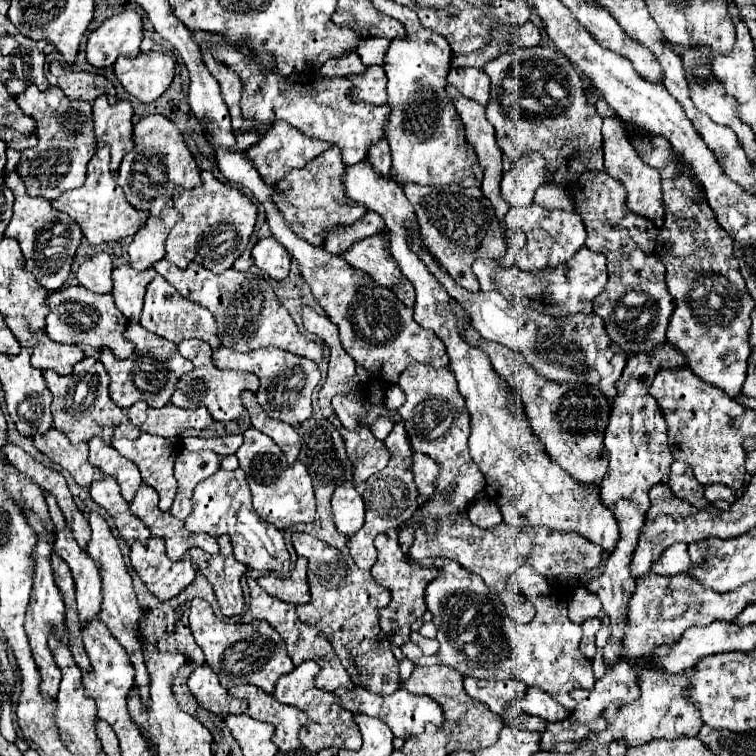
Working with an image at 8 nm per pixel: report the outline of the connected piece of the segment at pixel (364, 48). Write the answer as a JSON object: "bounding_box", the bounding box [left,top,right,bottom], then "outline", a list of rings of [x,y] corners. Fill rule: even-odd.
{"bounding_box":[358,38,390,66],"outline":[[[362,38],[362,42],[358,42],[358,56],[362,60],[364,66],[382,66],[382,58],[388,50],[390,40],[386,38]]]}

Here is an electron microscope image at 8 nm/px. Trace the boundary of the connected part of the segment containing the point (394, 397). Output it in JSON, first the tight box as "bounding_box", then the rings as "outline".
{"bounding_box":[384,384,406,412],"outline":[[[394,384],[394,386],[390,386],[390,388],[388,388],[388,392],[386,392],[384,406],[386,406],[386,410],[396,412],[396,410],[398,410],[398,408],[404,404],[404,400],[406,400],[406,396],[404,396],[402,388],[400,388],[398,384]]]}

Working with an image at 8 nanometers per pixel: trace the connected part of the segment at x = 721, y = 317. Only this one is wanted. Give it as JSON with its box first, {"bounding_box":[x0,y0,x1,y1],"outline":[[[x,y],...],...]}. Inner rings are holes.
{"bounding_box":[624,126,754,398],"outline":[[[624,126],[624,130],[638,156],[662,174],[666,218],[658,232],[656,254],[666,266],[666,286],[676,302],[666,338],[670,346],[684,354],[690,370],[700,380],[720,388],[730,398],[736,398],[742,394],[746,360],[752,350],[748,344],[748,334],[754,298],[750,298],[746,282],[738,270],[738,262],[732,254],[732,240],[718,226],[710,206],[698,200],[700,186],[682,172],[680,164],[674,160],[670,142],[666,142],[662,136],[646,134],[646,130],[638,126]]]}

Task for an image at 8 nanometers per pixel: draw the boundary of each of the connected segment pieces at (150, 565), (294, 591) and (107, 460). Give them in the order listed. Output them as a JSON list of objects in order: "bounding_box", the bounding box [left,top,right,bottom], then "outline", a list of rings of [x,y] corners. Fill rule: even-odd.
[{"bounding_box":[130,538,196,600],"outline":[[[150,538],[148,544],[134,542],[130,546],[130,564],[158,600],[178,596],[196,576],[190,560],[172,562],[166,556],[162,538]]]},{"bounding_box":[258,558,310,604],"outline":[[[298,558],[294,574],[288,578],[258,578],[258,584],[274,598],[290,602],[290,604],[306,604],[310,602],[308,582],[306,582],[306,558]]]},{"bounding_box":[88,438,142,502],"outline":[[[92,438],[90,442],[90,458],[88,462],[96,468],[100,468],[106,476],[112,476],[120,484],[122,498],[126,502],[134,500],[136,490],[142,486],[142,478],[134,462],[122,458],[112,446],[102,442],[100,438]]]}]

